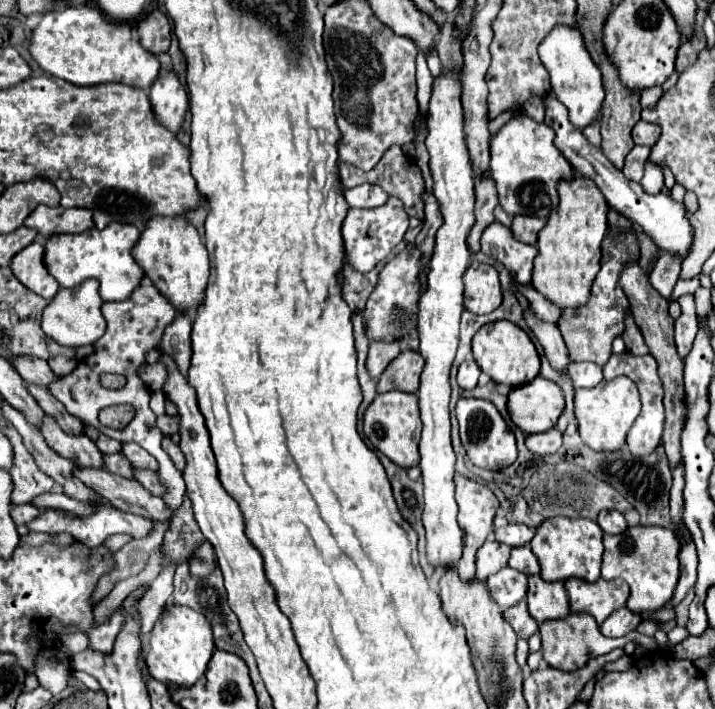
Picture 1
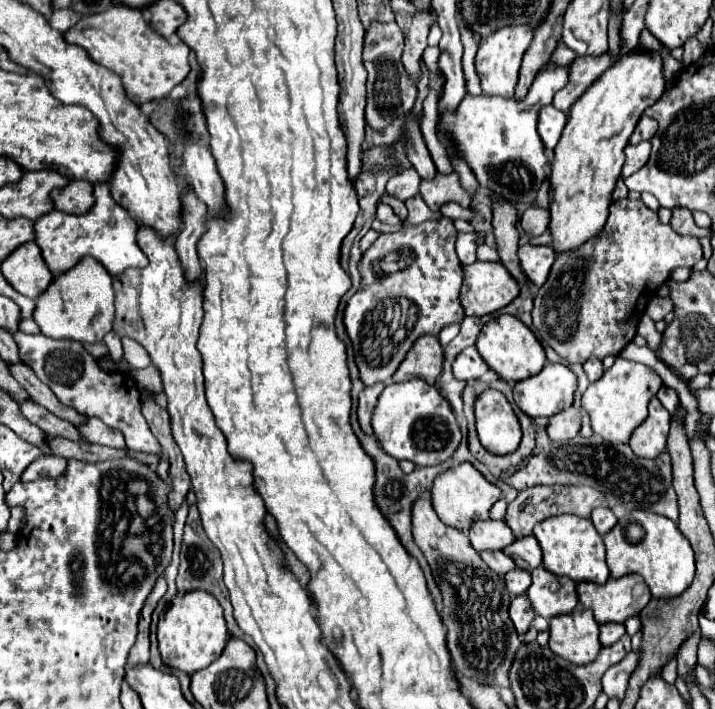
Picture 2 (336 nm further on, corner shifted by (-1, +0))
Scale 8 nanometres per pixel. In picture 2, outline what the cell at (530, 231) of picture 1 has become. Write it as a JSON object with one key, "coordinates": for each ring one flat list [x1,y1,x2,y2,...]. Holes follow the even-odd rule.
{"coordinates":[[529,206,519,220,527,236,541,236,547,230,547,222,549,222,549,212,539,210,537,206]]}

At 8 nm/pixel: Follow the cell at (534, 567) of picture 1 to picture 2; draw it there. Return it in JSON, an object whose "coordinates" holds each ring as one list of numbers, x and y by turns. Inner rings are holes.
{"coordinates":[[533,536,515,540,515,542,513,542,511,546,507,546,503,552,505,552,507,556,511,556,519,568,525,568,525,570,529,570,529,572,541,566,541,546,537,544,537,540,535,540]]}

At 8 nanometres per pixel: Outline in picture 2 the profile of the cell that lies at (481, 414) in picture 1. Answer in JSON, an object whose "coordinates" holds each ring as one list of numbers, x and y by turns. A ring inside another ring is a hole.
{"coordinates":[[485,390,475,400,475,428,481,446,497,456,517,450,521,428,507,398,497,390]]}

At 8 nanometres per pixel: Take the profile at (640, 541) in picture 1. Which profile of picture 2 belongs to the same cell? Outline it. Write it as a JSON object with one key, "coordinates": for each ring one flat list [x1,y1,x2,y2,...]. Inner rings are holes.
{"coordinates":[[635,510,621,518,615,530,603,536,603,542,607,548,607,564,611,570,611,578,621,578,625,574,641,574,653,598,673,598,685,592,693,582,695,560,689,540,677,530,675,522,663,516]]}

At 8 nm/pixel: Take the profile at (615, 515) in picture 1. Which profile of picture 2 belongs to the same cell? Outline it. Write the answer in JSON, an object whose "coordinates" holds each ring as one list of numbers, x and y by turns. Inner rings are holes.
{"coordinates":[[607,506,595,508,593,514,591,514,591,520,593,520,593,524,595,524,595,528,597,528,599,534,607,534,617,524,615,514]]}

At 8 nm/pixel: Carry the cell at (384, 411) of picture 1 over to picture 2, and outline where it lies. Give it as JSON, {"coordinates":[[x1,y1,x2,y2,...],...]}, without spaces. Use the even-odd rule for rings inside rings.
{"coordinates":[[419,378,401,384,387,384,373,412,373,430,387,454,395,460,411,460,417,466,445,462,461,442,461,432,449,402,435,386,429,386]]}

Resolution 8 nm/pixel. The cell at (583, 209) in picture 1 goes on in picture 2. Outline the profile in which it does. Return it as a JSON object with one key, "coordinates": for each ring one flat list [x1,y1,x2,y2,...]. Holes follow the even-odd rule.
{"coordinates":[[625,54,617,64,613,64,609,70,601,74,599,80,593,82,593,86,575,102,575,106,569,112,569,122,561,134,559,144,555,146,555,158,551,162,551,222,549,232,553,236,553,248,555,252,569,252,583,246,587,240,601,234,611,206,611,194,615,190,615,182,621,176,621,166,625,162,625,146,629,142,629,136,635,130,635,124,639,122,645,108,653,106,653,102,659,100,659,96,665,90,665,80,661,72,661,58,657,54]]}

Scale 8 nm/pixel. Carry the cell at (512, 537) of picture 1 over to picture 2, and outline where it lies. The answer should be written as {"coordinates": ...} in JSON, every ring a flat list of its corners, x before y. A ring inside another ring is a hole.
{"coordinates":[[491,518,483,520,483,522,475,522,469,530,469,538,471,538,471,546,477,552,503,550,511,542,515,542,513,530,505,522,497,522]]}

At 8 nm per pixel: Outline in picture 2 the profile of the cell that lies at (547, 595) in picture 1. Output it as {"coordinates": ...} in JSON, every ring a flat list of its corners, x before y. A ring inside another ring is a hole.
{"coordinates":[[543,566,535,568,531,574,533,584,529,586,527,596,535,608,535,614,549,620,553,616,573,612,573,608,577,606,577,584,573,580,549,574]]}

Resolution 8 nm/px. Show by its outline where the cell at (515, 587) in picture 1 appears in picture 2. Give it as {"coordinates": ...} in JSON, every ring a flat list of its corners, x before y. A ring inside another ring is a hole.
{"coordinates":[[515,568,515,570,511,570,511,572,505,574,505,586,507,586,509,594,513,594,513,596,525,594,527,588,531,586,531,574,527,570]]}

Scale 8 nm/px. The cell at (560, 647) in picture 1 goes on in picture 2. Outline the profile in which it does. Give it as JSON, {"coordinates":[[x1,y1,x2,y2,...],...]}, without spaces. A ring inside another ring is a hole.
{"coordinates":[[575,610,551,618,549,632,551,652,573,664,593,662,603,648,599,642,599,624,589,610]]}

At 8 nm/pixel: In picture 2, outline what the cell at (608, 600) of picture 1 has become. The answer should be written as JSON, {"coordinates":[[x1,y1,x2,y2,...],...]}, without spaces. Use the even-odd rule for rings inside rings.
{"coordinates":[[639,574,623,578,609,578,607,584,579,582,579,606,593,610,597,624,625,622,629,616,639,614,651,600,647,584]]}

